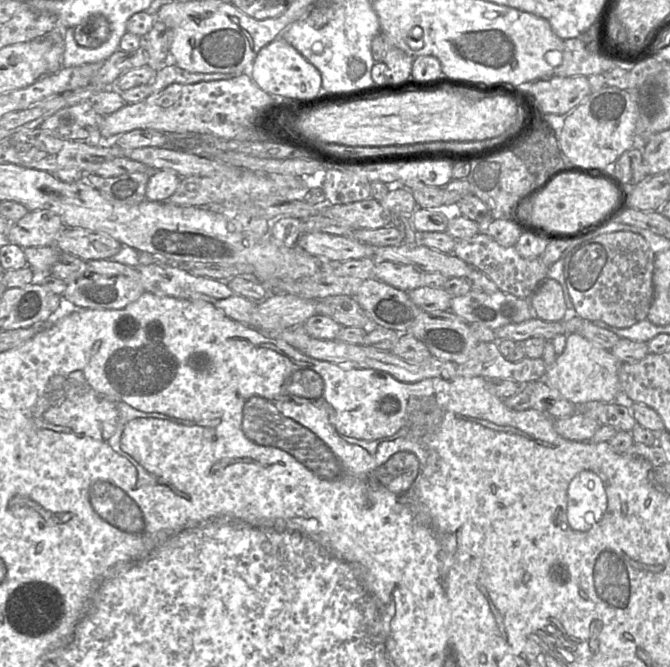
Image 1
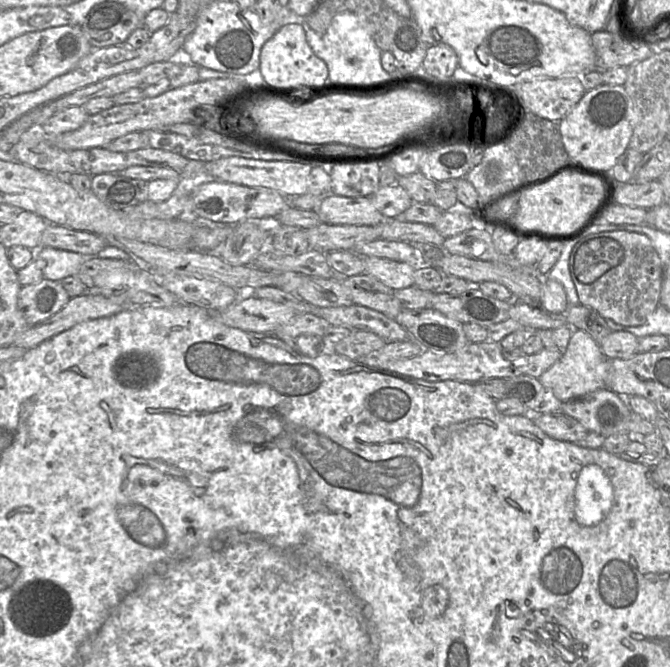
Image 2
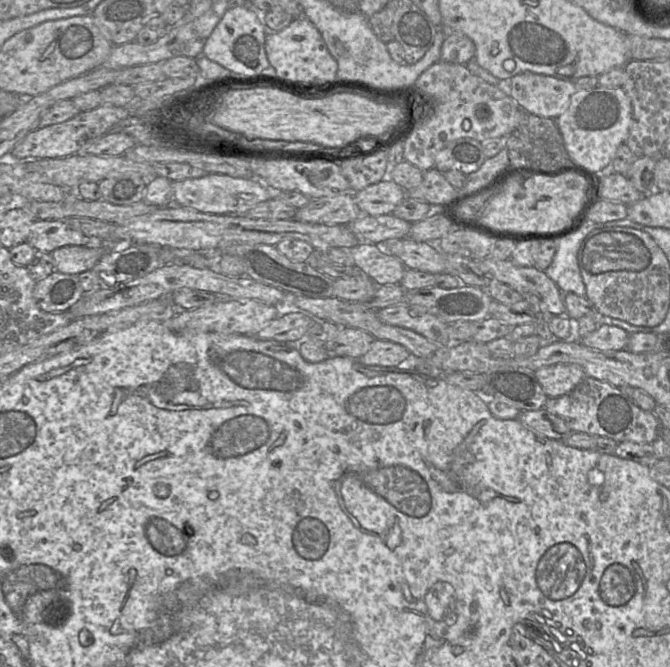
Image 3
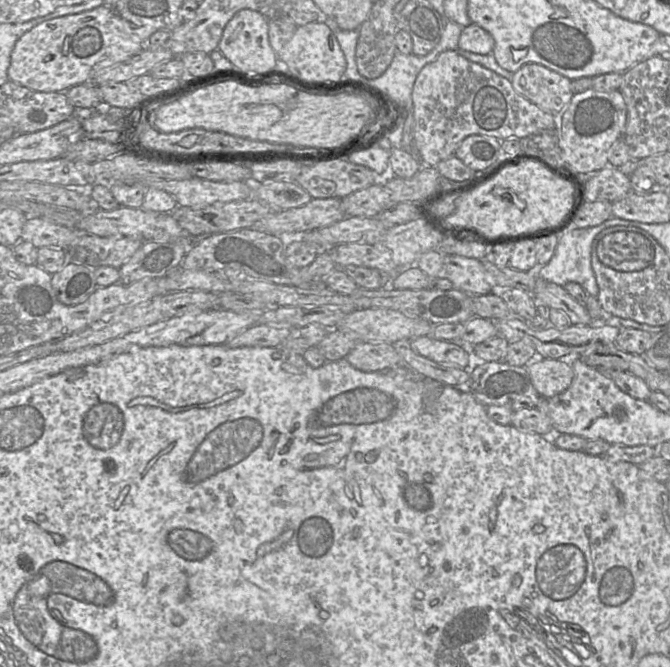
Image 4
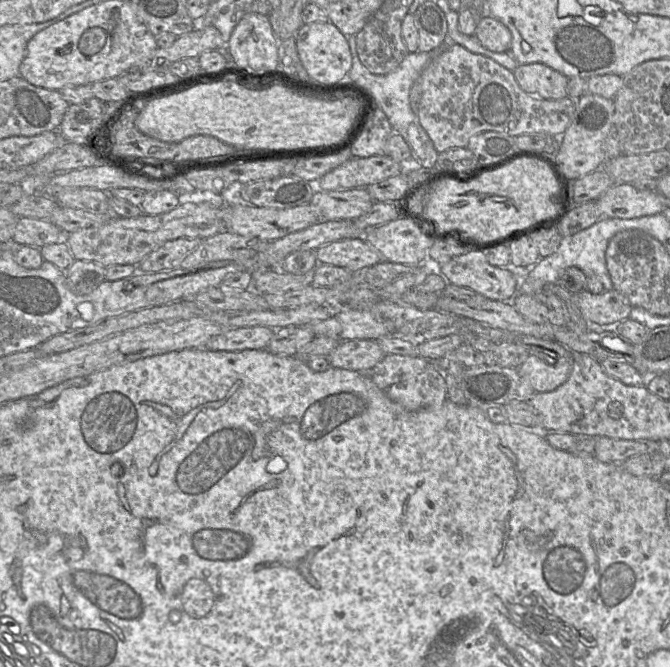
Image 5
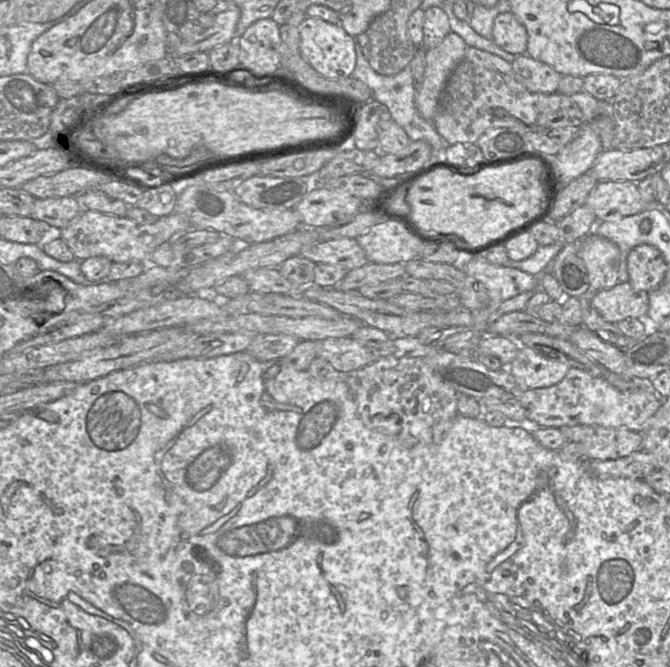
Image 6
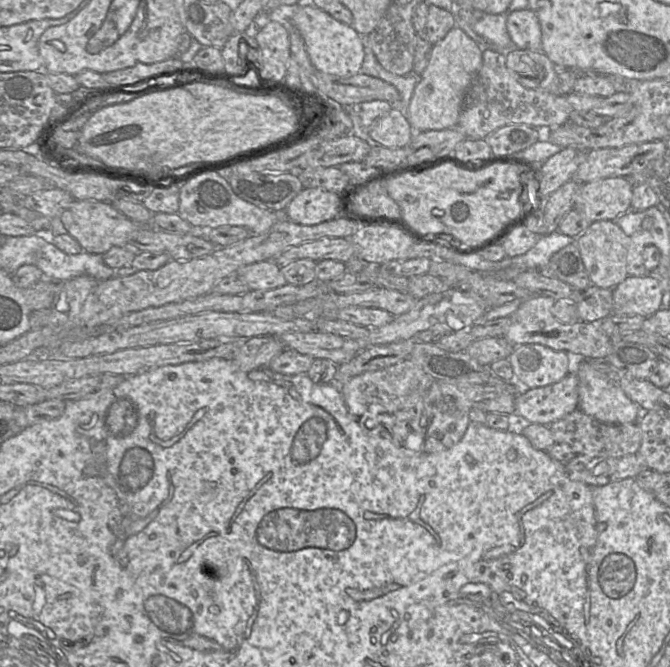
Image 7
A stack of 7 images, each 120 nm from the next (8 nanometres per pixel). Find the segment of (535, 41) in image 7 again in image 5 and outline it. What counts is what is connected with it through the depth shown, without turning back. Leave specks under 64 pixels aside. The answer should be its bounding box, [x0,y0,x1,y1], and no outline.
[474,16,511,53]

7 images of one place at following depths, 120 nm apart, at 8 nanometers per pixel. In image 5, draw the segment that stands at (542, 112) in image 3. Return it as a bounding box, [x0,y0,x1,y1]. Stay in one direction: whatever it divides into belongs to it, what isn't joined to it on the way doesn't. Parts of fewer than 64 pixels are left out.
[513,63,568,100]

